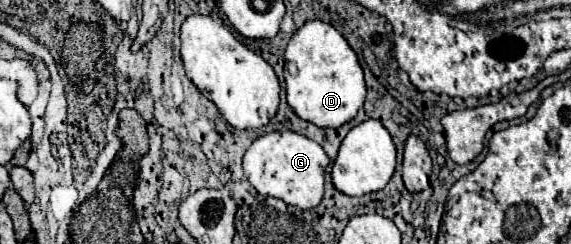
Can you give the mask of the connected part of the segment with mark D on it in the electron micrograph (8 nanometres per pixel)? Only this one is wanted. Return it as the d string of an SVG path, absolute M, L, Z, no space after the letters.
M320 20L306 22L290 38L284 58L298 66L296 76L286 76L286 100L298 118L318 128L340 128L358 114L366 98L364 72L358 56L334 26Z

